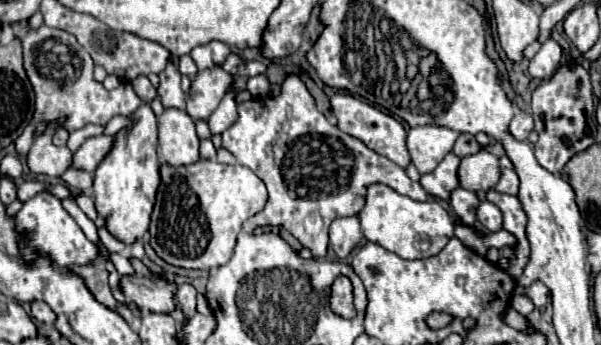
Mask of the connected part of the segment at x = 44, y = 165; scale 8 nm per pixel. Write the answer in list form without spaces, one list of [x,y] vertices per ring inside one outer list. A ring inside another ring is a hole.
[[[52,124],[46,128],[46,134],[42,134],[38,140],[34,140],[26,160],[28,168],[34,174],[44,174],[44,176],[60,176],[64,170],[72,166],[72,152],[68,148],[56,146],[52,142]]]

